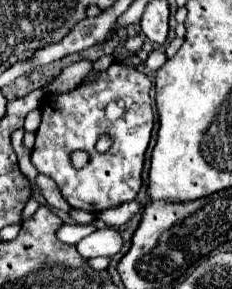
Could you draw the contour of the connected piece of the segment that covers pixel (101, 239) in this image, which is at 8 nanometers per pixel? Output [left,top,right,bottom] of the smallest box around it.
[77,226,123,258]

